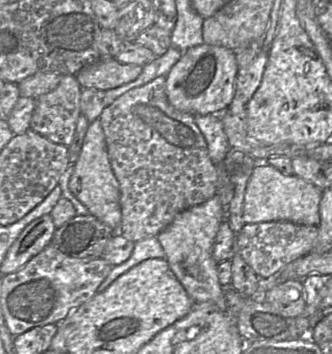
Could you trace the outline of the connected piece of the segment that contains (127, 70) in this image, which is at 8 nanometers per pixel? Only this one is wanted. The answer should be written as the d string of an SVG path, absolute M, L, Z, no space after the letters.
M102 58L76 73L82 88L108 90L134 81L142 72L142 66L122 64L115 58Z

